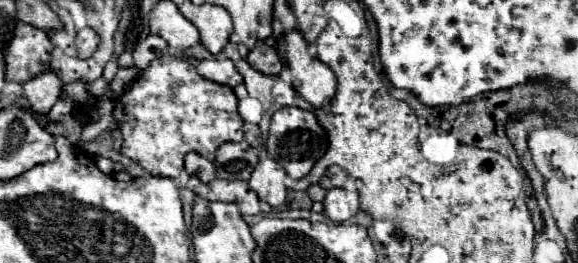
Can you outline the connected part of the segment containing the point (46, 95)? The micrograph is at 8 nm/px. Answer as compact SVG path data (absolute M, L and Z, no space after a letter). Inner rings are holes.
M43 72L23 84L23 98L37 114L47 114L61 96L61 80L55 72Z

